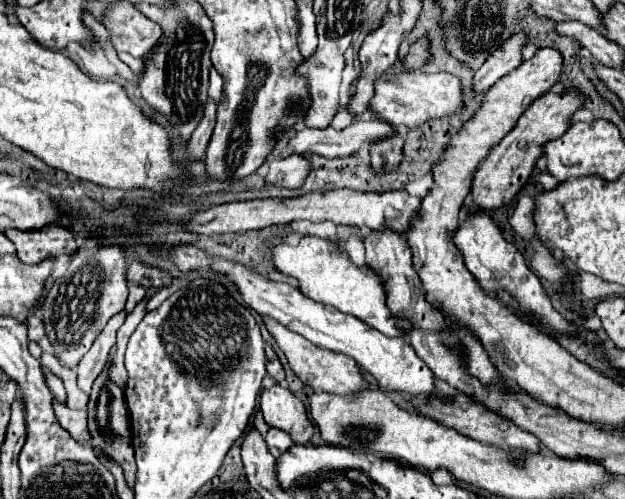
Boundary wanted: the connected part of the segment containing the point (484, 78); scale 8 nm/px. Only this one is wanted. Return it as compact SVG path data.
M524 32L514 34L514 38L504 42L504 46L500 46L500 50L496 50L488 58L488 62L484 62L484 66L474 72L472 78L474 94L484 94L496 80L500 80L502 76L510 74L514 68L520 66L520 52L524 48L524 42L526 42Z

